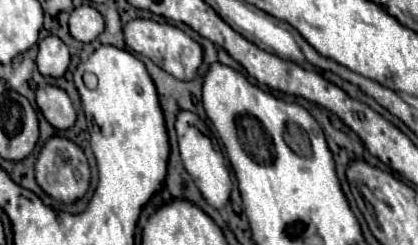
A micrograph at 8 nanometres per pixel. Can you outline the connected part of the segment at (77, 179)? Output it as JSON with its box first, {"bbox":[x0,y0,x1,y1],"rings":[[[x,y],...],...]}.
{"bbox":[35,137,89,203],"rings":[[[51,137],[45,147],[39,153],[39,159],[35,163],[35,179],[39,187],[53,199],[61,203],[75,203],[81,199],[89,189],[89,165],[85,159],[85,153],[69,139],[63,137]]]}

